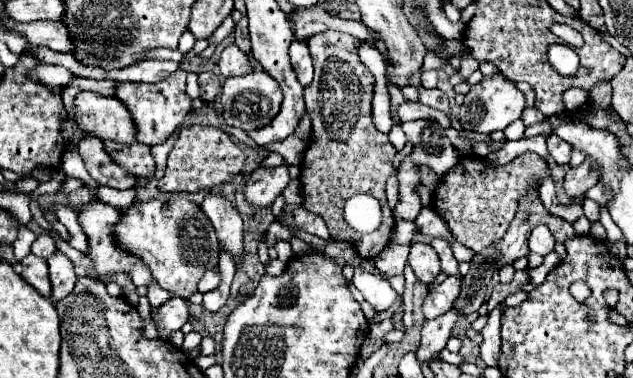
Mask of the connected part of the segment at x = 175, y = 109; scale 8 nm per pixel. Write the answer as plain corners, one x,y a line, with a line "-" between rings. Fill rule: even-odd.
178,68
170,78
156,82
156,84
140,84
140,82
118,82
116,86
116,98
120,98
132,118
136,118
136,128
140,130
138,142
154,146
162,144
192,112
192,98
186,94
186,72

